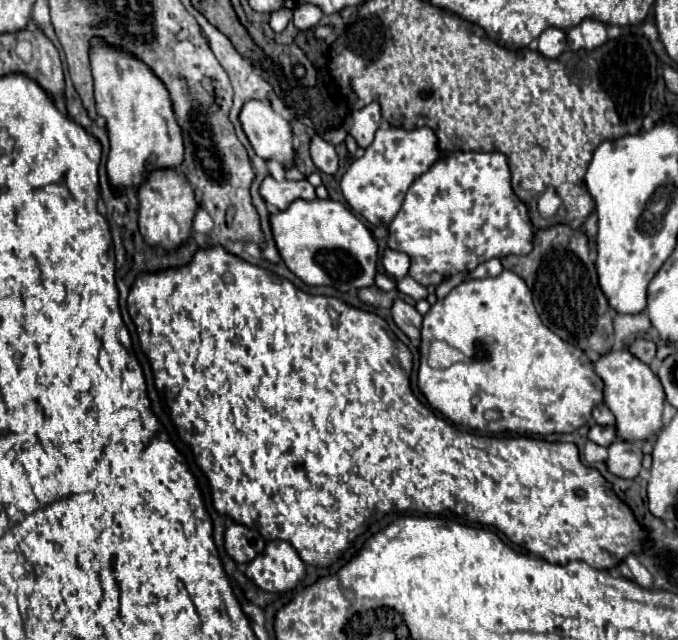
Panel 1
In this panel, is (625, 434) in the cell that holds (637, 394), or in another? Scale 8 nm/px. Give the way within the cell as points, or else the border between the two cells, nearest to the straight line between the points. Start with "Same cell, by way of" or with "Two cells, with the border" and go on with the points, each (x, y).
Same cell, by way of (625, 396)

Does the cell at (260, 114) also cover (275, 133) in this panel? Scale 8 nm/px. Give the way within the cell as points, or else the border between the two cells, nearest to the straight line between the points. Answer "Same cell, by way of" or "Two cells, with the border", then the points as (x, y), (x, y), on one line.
Same cell, by way of (271, 139)

